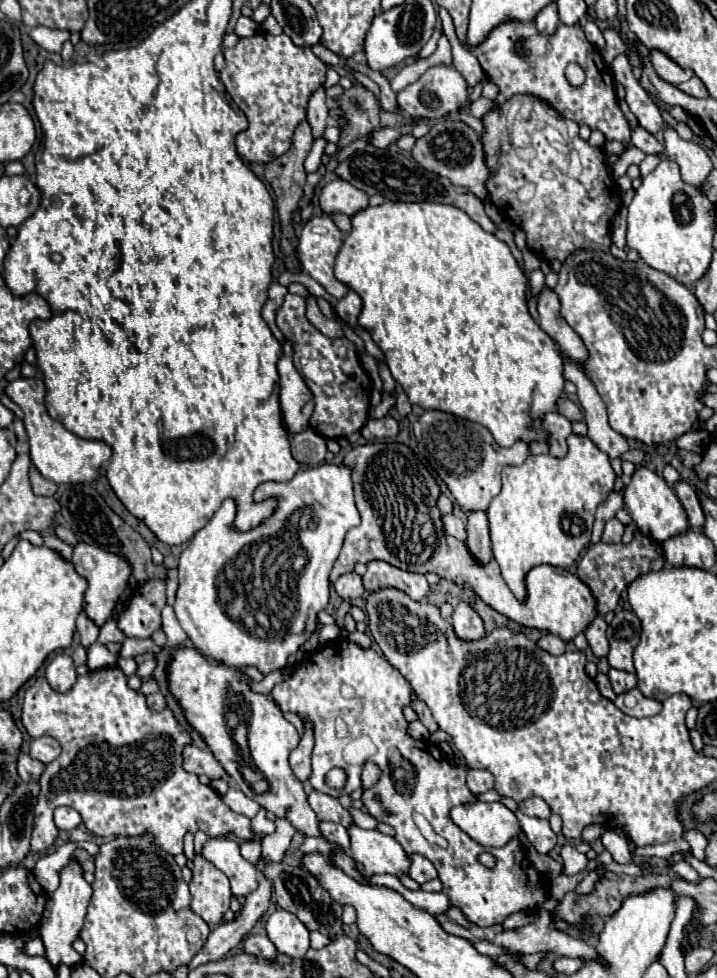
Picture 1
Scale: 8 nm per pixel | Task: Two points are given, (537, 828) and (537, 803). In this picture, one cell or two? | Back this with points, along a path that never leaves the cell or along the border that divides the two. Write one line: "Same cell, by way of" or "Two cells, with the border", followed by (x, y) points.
Two cells, with the border (518, 809), (519, 811), (522, 811), (523, 813), (526, 813), (528, 816), (531, 817), (548, 819)

